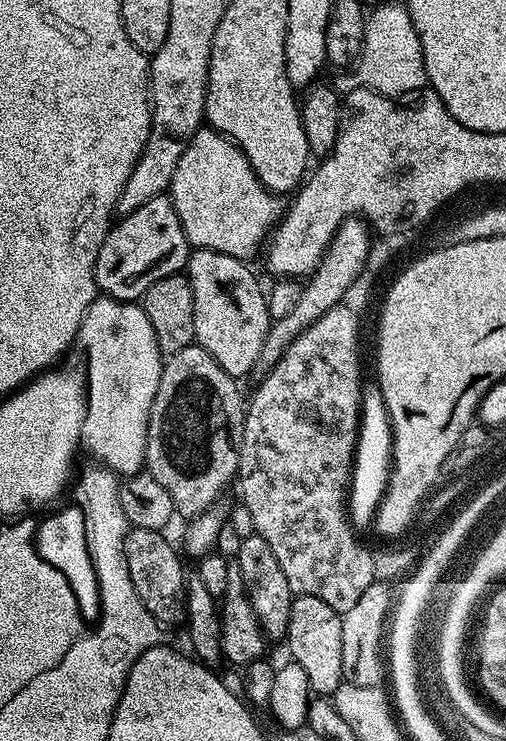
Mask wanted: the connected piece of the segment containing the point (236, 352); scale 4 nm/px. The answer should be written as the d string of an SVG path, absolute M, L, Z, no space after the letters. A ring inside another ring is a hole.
M209 248L195 249L189 255L186 265L186 275L192 293L194 294L194 334L196 335L195 343L226 370L234 378L241 378L249 371L255 369L258 360L258 354L262 354L262 342L266 342L268 325L270 317L268 315L268 298L265 289L260 289L260 284L256 281L254 273L248 269L249 265L245 261L234 258L230 254L215 252Z

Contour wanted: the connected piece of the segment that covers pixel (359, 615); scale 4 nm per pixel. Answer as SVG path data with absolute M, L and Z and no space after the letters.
M373 582L370 586L366 586L366 594L362 594L362 598L358 598L357 604L352 609L342 613L340 618L342 622L342 670L344 671L345 681L354 686L378 688L386 680L386 664L385 661L384 664L380 661L380 654L382 658L382 641L386 636L386 625L389 623L390 609L394 604L394 592L380 583Z

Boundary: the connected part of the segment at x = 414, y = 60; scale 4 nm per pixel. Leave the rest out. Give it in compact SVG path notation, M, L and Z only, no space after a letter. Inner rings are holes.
M380 4L369 11L364 25L364 45L354 71L361 85L379 92L384 98L404 98L407 92L419 93L428 84L422 46L414 30L407 7L400 4Z

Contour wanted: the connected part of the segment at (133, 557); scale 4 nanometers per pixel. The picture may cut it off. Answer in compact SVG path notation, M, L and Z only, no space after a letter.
M129 527L128 537L124 540L124 557L126 570L130 574L130 582L146 610L161 625L168 623L184 611L184 590L186 587L186 571L180 565L181 553L167 540L164 532L142 530Z

